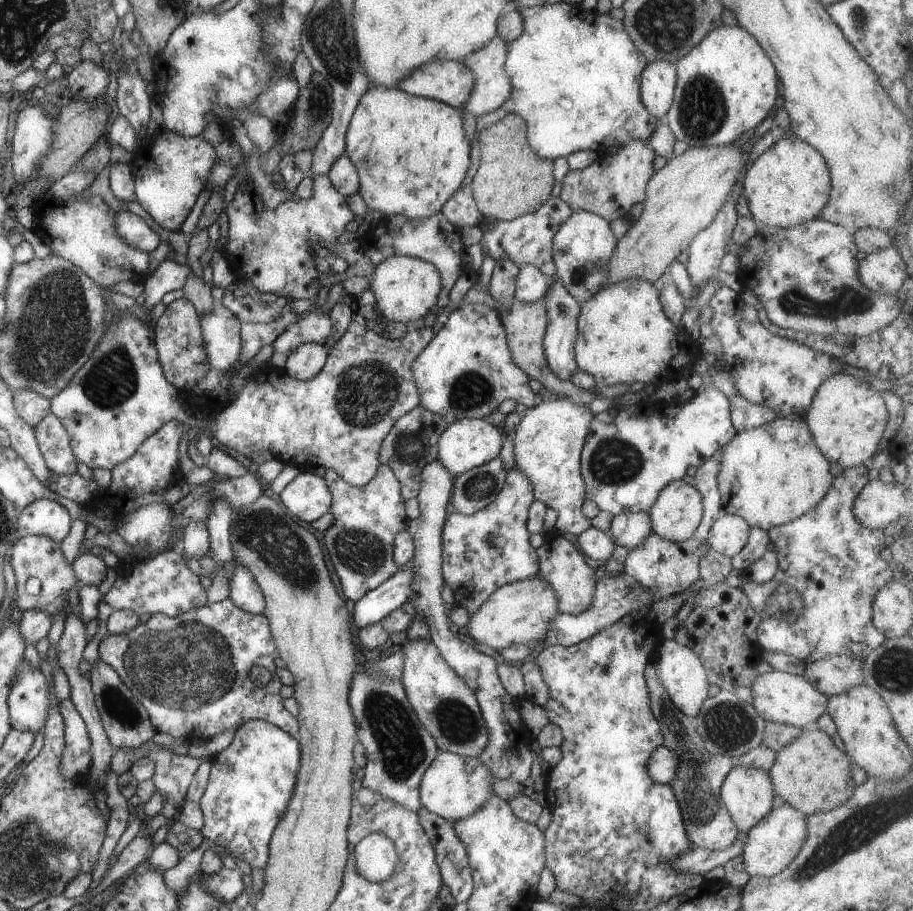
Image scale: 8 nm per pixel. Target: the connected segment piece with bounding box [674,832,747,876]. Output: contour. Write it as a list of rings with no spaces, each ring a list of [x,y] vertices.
[[[738,832],[737,838],[730,848],[724,850],[708,850],[692,847],[678,862],[674,862],[674,870],[682,870],[682,874],[706,874],[716,866],[725,865],[728,860],[743,854],[744,844],[747,842],[747,834]]]

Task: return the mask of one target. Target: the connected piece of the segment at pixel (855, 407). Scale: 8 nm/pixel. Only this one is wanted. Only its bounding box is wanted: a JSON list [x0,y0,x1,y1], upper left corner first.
[804,373,888,468]

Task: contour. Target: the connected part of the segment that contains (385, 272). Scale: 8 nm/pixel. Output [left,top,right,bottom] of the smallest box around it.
[370,255,442,323]

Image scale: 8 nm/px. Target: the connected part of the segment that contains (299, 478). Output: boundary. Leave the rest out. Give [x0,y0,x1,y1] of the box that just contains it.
[277,469,333,525]

